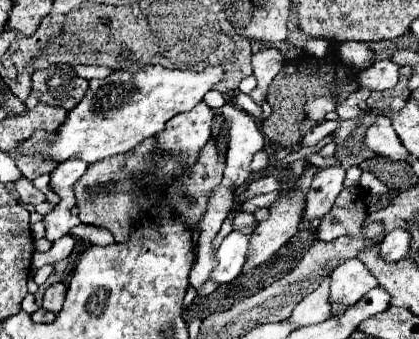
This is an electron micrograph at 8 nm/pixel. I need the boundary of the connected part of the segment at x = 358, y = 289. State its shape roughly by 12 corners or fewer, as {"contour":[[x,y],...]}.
{"contour":[[359,259],[331,277],[329,301],[355,305],[379,285]]}

